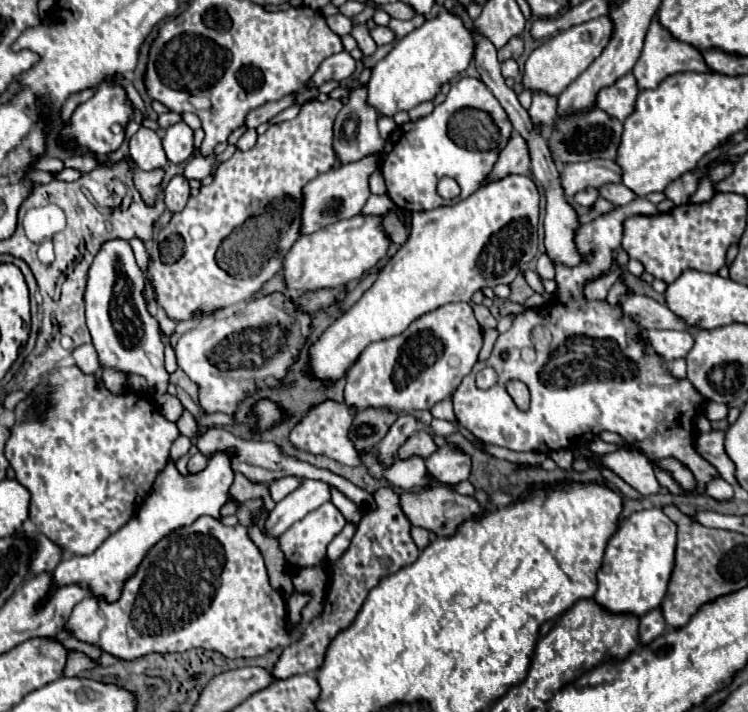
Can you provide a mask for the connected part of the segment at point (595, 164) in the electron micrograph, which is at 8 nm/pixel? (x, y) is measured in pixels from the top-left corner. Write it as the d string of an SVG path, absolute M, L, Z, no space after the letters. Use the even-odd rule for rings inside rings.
M591 159L583 163L565 165L561 177L563 177L565 195L573 197L577 191L587 187L603 187L605 183L619 183L621 167L617 167L617 161Z

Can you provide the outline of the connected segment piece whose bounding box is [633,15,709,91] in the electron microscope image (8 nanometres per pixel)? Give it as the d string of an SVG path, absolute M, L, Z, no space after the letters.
M653 15L647 37L645 37L645 47L641 51L639 61L633 67L633 75L637 79L637 85L641 91L655 89L667 75L673 75L679 71L703 73L703 71L709 71L709 67L705 65L705 61L697 49L693 49L687 43L677 43L677 39L673 39L673 35L669 35L669 31L665 31L665 27L661 27L661 23L657 23L657 15Z

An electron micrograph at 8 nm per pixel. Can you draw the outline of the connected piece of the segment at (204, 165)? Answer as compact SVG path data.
M197 153L197 155L193 155L193 159L187 163L187 167L185 167L185 177L187 179L203 179L203 177L207 177L209 173L211 173L211 169L213 169L213 165L215 165L215 155L211 153L211 155L201 155L201 153Z

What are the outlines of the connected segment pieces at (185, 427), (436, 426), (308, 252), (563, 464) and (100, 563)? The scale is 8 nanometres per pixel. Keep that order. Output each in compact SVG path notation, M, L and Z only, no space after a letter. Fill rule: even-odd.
M183 409L181 417L179 417L179 421L177 421L177 427L179 427L181 435L185 435L185 437L189 437L189 439L195 439L197 433L199 433L199 423L195 421L193 413L187 411L187 409Z
M433 419L433 437L447 437L455 431L457 423L449 423L449 421L441 421L441 419Z
M355 215L353 219L337 221L313 235L301 235L285 257L283 273L287 289L317 291L325 287L343 287L353 279L367 275L381 259L385 259L391 239L383 225L383 215Z
M561 449L561 451L551 451L549 457L565 471L573 471L573 453L567 451L567 449Z
M217 453L209 459L209 465L205 471L189 477L181 477L175 469L175 463L169 461L167 467L157 475L153 489L149 497L145 499L143 507L137 511L137 515L121 527L121 531L113 533L95 553L91 555L71 555L65 557L57 569L55 569L55 583L57 585L69 585L77 583L81 587L87 587L91 595L101 595L107 601L119 599L121 587L127 577L131 577L137 569L137 565L143 561L147 551L163 539L167 533L191 525L201 515L219 517L221 505L229 499L229 487L233 483L233 469L229 465L229 457L225 453Z

